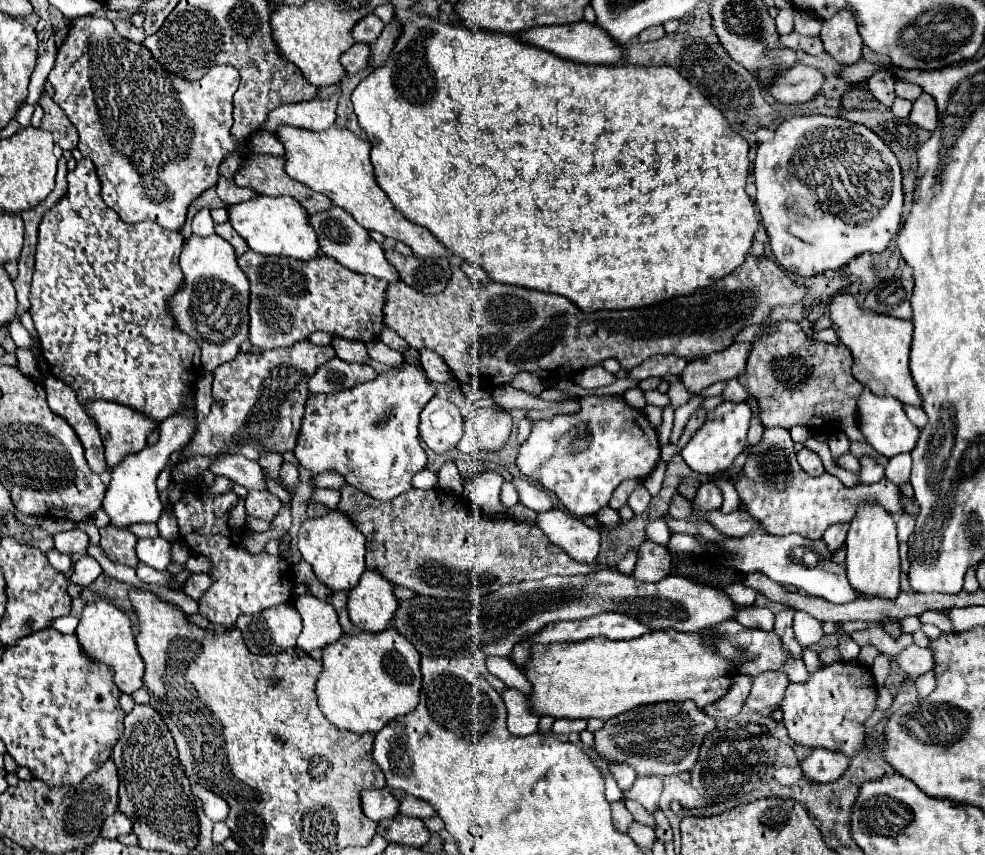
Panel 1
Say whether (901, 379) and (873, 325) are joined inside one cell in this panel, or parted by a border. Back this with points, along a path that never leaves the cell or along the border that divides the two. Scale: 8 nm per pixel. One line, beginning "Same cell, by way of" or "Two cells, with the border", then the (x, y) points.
Same cell, by way of (892, 358)

